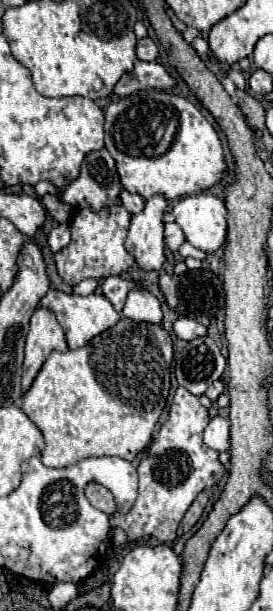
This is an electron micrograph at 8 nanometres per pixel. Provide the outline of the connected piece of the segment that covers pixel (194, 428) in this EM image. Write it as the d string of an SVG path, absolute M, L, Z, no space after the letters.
M179 387L171 405L169 419L163 423L157 439L149 445L149 449L141 455L139 461L139 497L135 507L127 515L115 515L113 497L99 483L85 485L85 497L93 507L111 515L111 525L127 531L129 541L137 541L141 537L157 537L161 543L173 543L177 537L177 527L183 513L195 501L195 497L205 489L213 487L221 481L225 467L221 465L217 451L205 447L203 431L209 423L207 407L199 403L199 397L189 393L185 387Z

